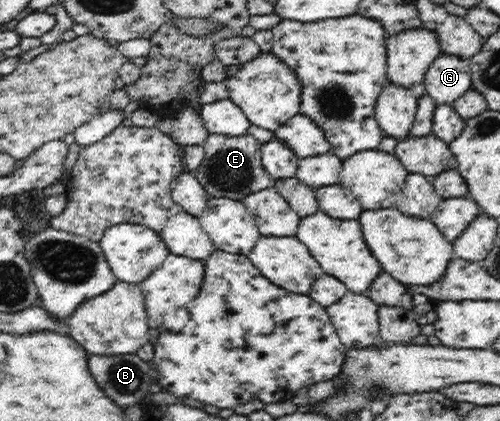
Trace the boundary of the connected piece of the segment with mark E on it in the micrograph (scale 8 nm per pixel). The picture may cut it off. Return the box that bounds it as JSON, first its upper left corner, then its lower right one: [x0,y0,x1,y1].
[193,133,273,201]

